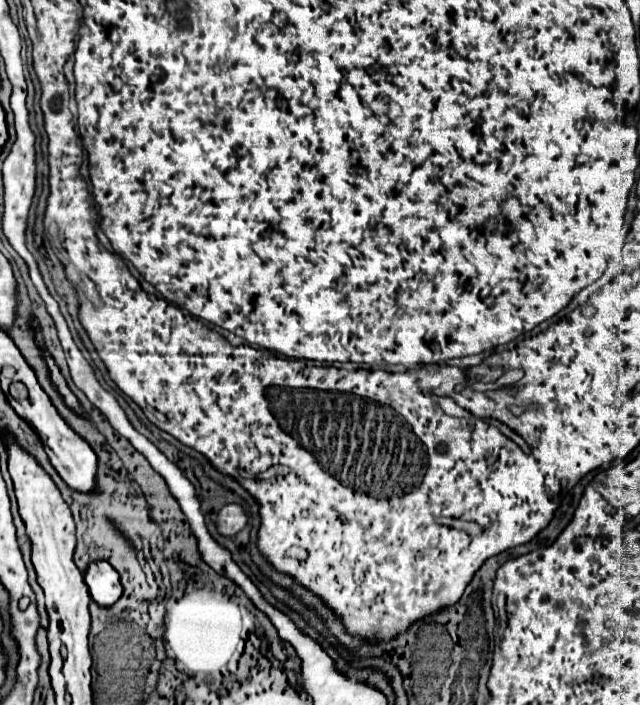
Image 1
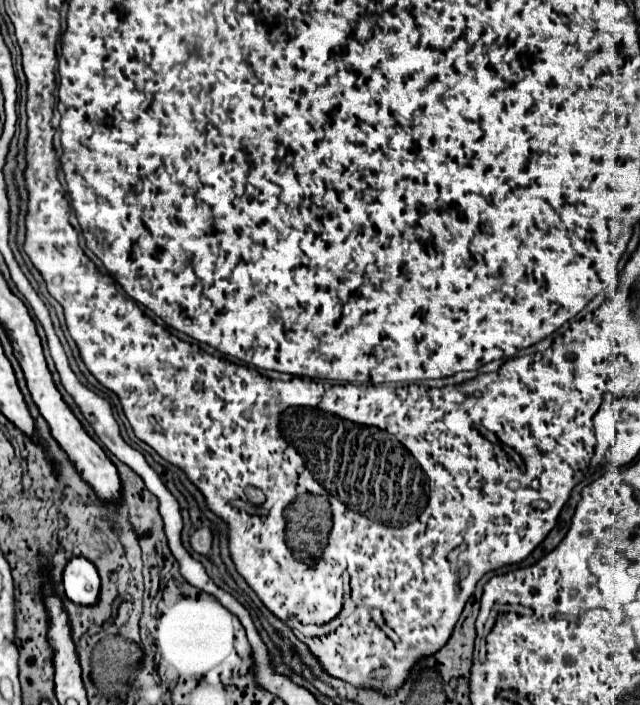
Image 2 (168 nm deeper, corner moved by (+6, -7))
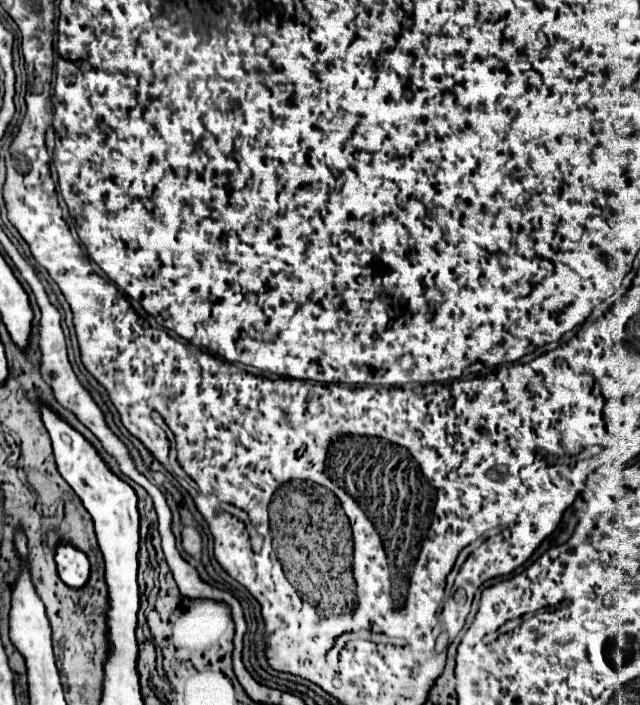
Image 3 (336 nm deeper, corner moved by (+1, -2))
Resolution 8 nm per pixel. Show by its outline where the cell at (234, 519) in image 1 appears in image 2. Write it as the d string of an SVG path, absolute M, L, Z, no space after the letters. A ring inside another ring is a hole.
M198 528L196 532L192 532L190 536L190 544L196 552L200 554L210 554L212 550L212 528Z

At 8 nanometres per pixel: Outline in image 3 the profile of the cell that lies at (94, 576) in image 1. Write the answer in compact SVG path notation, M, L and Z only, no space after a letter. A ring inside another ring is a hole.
M61 543L55 549L55 563L59 577L69 587L83 587L89 577L89 559L83 551L69 543Z

